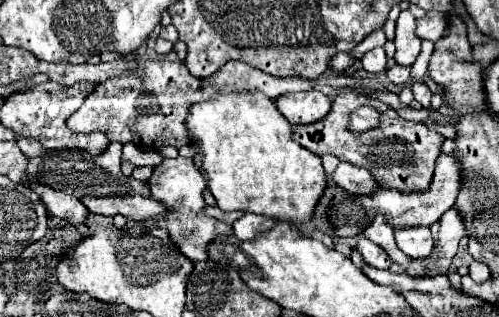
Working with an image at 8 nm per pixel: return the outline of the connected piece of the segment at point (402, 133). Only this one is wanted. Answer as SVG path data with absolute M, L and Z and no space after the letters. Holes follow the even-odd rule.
M341 91L333 101L331 111L319 123L293 125L293 139L297 143L301 143L305 149L313 151L315 155L331 153L351 165L367 167L375 175L375 179L381 187L397 189L397 191L405 191L405 193L429 189L435 159L439 157L441 145L445 141L445 137L441 133L429 129L427 125L407 121L407 119L399 117L397 111L393 111L385 103L365 97L365 95L359 95L359 93L353 93L353 91ZM361 105L369 105L379 111L379 127L375 127L363 135L355 135L347 129L347 123L349 123L351 111L355 111Z

